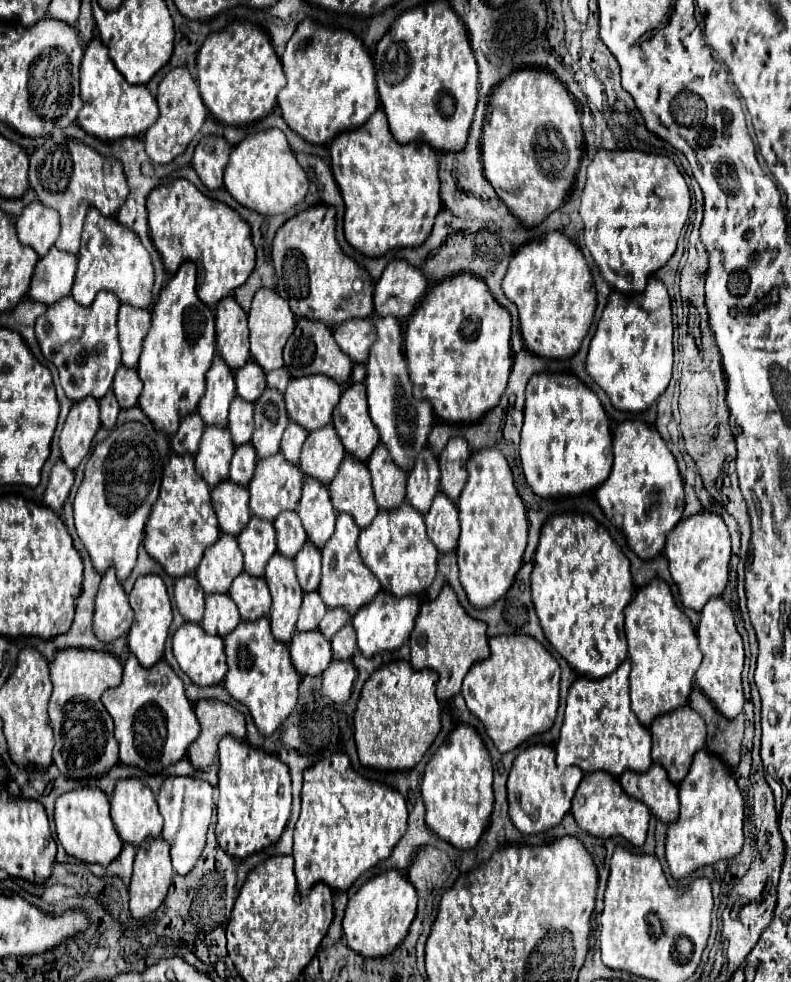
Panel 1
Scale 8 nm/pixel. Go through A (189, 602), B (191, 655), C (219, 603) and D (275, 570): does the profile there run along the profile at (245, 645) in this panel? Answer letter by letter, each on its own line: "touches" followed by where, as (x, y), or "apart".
A: apart
B: touches (225, 660)
C: touches (233, 628)
D: touches (272, 633)

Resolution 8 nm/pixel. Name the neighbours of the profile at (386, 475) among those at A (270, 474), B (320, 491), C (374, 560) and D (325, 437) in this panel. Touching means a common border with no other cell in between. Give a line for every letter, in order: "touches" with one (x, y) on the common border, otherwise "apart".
A: apart
B: apart
C: touches (394, 509)
D: apart

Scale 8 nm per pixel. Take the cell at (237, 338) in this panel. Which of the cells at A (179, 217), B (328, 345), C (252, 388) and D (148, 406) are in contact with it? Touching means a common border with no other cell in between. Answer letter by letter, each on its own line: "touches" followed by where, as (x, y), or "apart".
A: touches (222, 299)
B: apart
C: touches (242, 365)
D: touches (215, 330)

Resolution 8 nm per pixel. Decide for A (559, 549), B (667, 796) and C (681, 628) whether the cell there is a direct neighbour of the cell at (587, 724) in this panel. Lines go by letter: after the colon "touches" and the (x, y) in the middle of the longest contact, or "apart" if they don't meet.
A: touches (606, 675)
B: touches (636, 772)
C: touches (629, 697)

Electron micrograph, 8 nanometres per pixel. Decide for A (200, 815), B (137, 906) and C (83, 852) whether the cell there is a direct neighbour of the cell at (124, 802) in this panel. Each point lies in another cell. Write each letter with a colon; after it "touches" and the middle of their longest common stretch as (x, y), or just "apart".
A: touches (160, 814)
B: touches (146, 839)
C: touches (113, 824)

